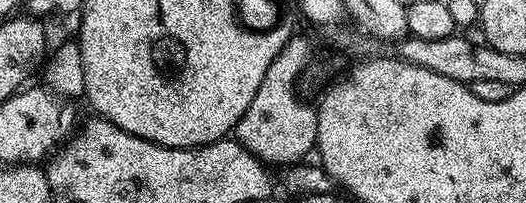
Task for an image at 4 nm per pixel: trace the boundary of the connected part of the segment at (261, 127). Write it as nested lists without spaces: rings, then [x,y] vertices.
[[[300,33],[293,34],[278,53],[278,57],[270,61],[270,69],[266,69],[262,85],[258,85],[254,101],[250,101],[250,109],[246,109],[246,113],[242,113],[238,121],[234,132],[235,139],[263,163],[299,164],[309,158],[308,154],[313,154],[318,133],[316,107],[313,104],[303,103],[308,101],[302,98],[298,90],[300,75],[313,54],[314,48],[300,36]]]

